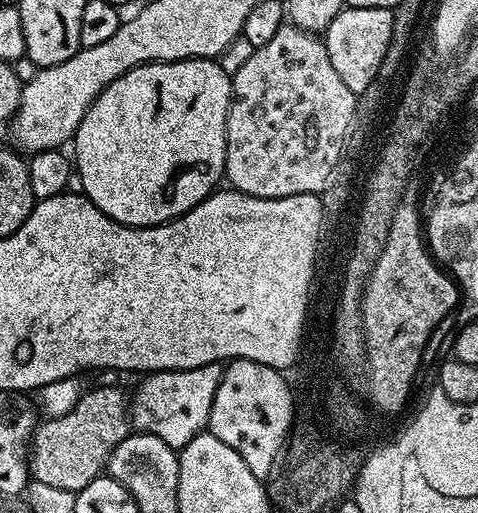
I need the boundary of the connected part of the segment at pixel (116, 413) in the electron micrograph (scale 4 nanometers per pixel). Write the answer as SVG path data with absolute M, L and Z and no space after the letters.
M91 388L80 395L79 401L60 416L44 419L31 435L29 445L29 476L34 483L53 486L66 492L80 492L99 476L104 475L107 460L117 446L132 431L129 419L129 396L119 388Z

